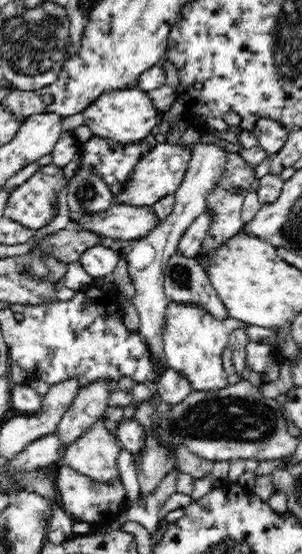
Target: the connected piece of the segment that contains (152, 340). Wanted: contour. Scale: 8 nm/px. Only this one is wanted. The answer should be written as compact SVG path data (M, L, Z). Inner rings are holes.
M198 141L191 148L191 157L188 163L187 172L175 192L176 203L172 214L162 221L153 232L147 236L134 241L118 241L110 238L102 238L101 245L116 249L124 248L125 260L131 280L135 286L133 304L140 315L140 324L137 330L147 344L150 360L155 366L155 372L163 374L167 369L166 357L163 351L163 330L165 327L165 312L168 304L172 302L165 293L163 270L166 268L168 257L177 252L179 241L184 232L188 230L200 214L207 211L207 197L222 179L225 167L227 151L216 146L216 144L202 143Z

